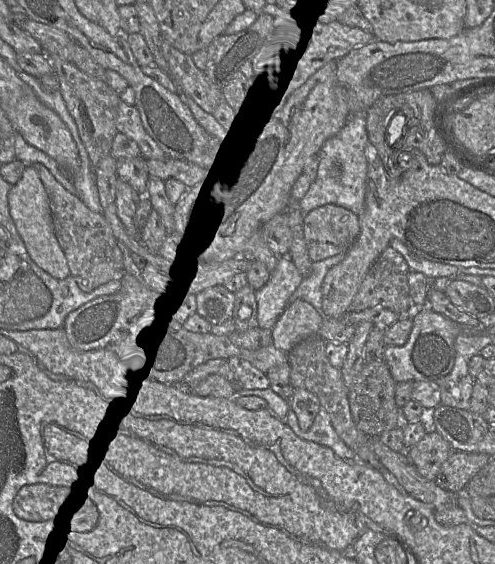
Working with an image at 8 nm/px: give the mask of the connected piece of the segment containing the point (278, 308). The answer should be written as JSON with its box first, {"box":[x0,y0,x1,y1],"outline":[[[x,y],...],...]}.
{"box":[255,255,303,328],"outline":[[[288,255],[278,256],[277,266],[271,272],[268,282],[255,291],[260,328],[273,328],[302,279],[303,276]]]}

